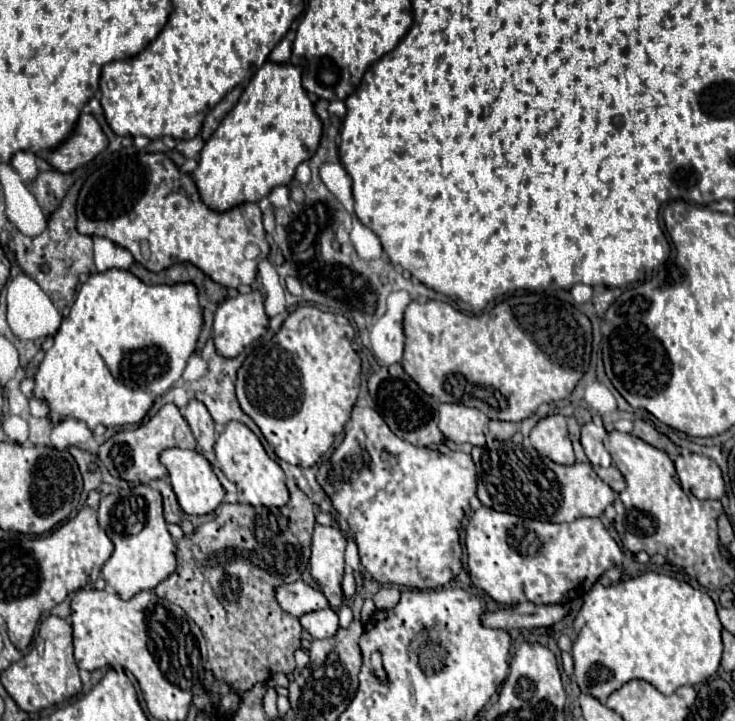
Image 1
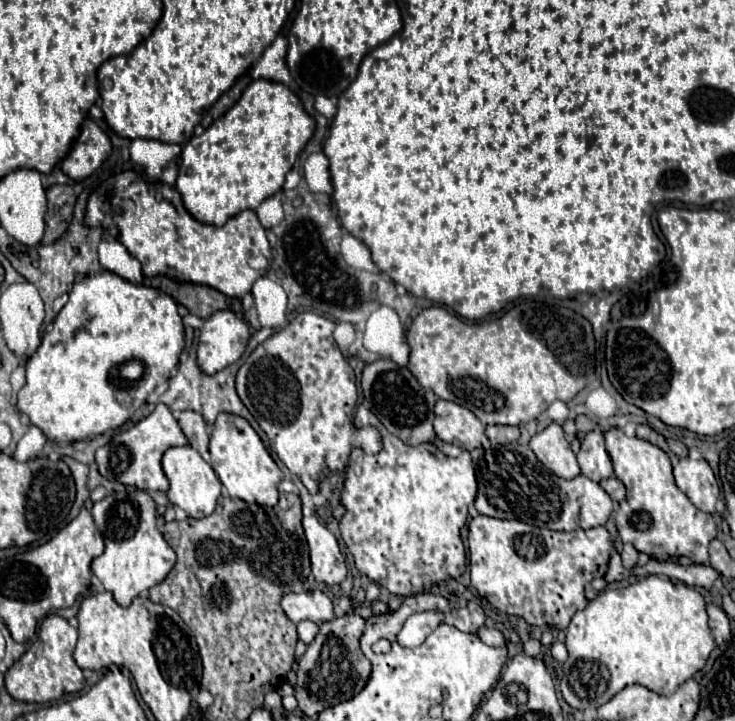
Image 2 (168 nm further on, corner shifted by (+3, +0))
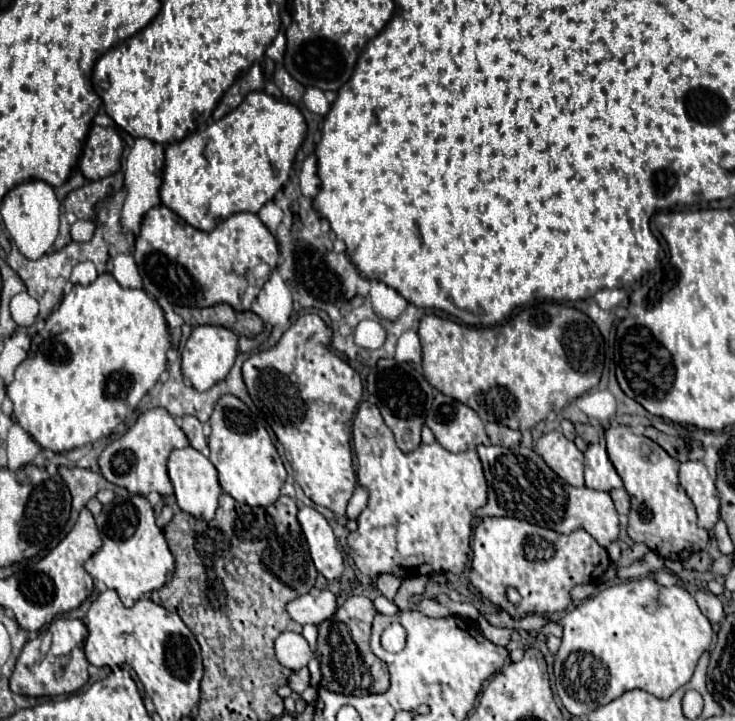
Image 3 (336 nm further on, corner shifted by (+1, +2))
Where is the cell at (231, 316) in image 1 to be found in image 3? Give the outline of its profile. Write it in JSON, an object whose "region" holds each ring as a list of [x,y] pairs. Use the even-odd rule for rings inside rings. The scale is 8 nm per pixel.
{"region":[[[201,325],[195,327],[181,351],[181,373],[183,377],[197,389],[197,391],[207,391],[211,389],[217,381],[221,381],[229,369],[233,367],[233,361],[237,357],[237,341],[239,337],[231,333],[229,329],[223,327],[213,327],[213,325]]]}

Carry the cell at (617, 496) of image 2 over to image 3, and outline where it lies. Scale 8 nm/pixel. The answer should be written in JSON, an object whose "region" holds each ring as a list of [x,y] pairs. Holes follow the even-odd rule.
{"region":[[[615,489],[615,491],[611,491],[611,499],[613,499],[615,509],[617,509],[619,513],[623,513],[623,515],[629,513],[629,495],[627,495],[625,489]]]}

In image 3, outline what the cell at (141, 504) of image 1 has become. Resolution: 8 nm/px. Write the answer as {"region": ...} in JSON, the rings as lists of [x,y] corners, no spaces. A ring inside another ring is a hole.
{"region":[[[115,487],[115,499],[103,505],[101,515],[97,517],[97,527],[103,547],[85,563],[85,571],[93,579],[103,581],[109,589],[115,589],[125,607],[133,607],[145,593],[171,581],[175,559],[167,547],[163,531],[155,525],[153,507],[143,495],[131,495],[125,489]]]}

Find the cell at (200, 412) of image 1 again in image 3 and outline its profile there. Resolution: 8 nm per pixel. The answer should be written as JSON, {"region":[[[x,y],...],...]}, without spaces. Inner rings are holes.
{"region":[[[185,415],[181,419],[181,429],[185,431],[191,447],[195,447],[197,451],[201,451],[205,457],[209,457],[209,447],[207,447],[207,437],[203,435],[203,425],[199,423],[199,419]]]}

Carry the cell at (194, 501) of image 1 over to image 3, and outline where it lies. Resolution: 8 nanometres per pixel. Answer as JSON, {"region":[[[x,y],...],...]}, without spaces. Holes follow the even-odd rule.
{"region":[[[183,447],[183,449],[171,451],[167,467],[169,467],[171,483],[175,487],[175,499],[177,499],[177,505],[181,507],[181,511],[185,511],[197,519],[211,521],[219,507],[219,503],[217,503],[219,495],[223,493],[221,485],[217,481],[217,469],[213,469],[213,463],[205,455],[201,455],[197,449]]]}

